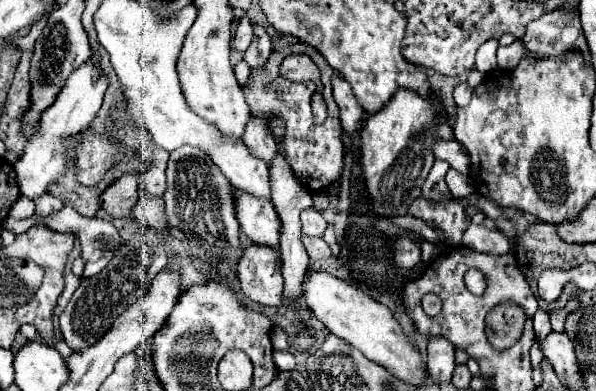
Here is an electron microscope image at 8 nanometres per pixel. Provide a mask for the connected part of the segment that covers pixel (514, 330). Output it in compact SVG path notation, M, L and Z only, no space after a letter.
M515 303L495 305L485 319L487 339L496 350L512 347L521 337L525 323L525 313Z

